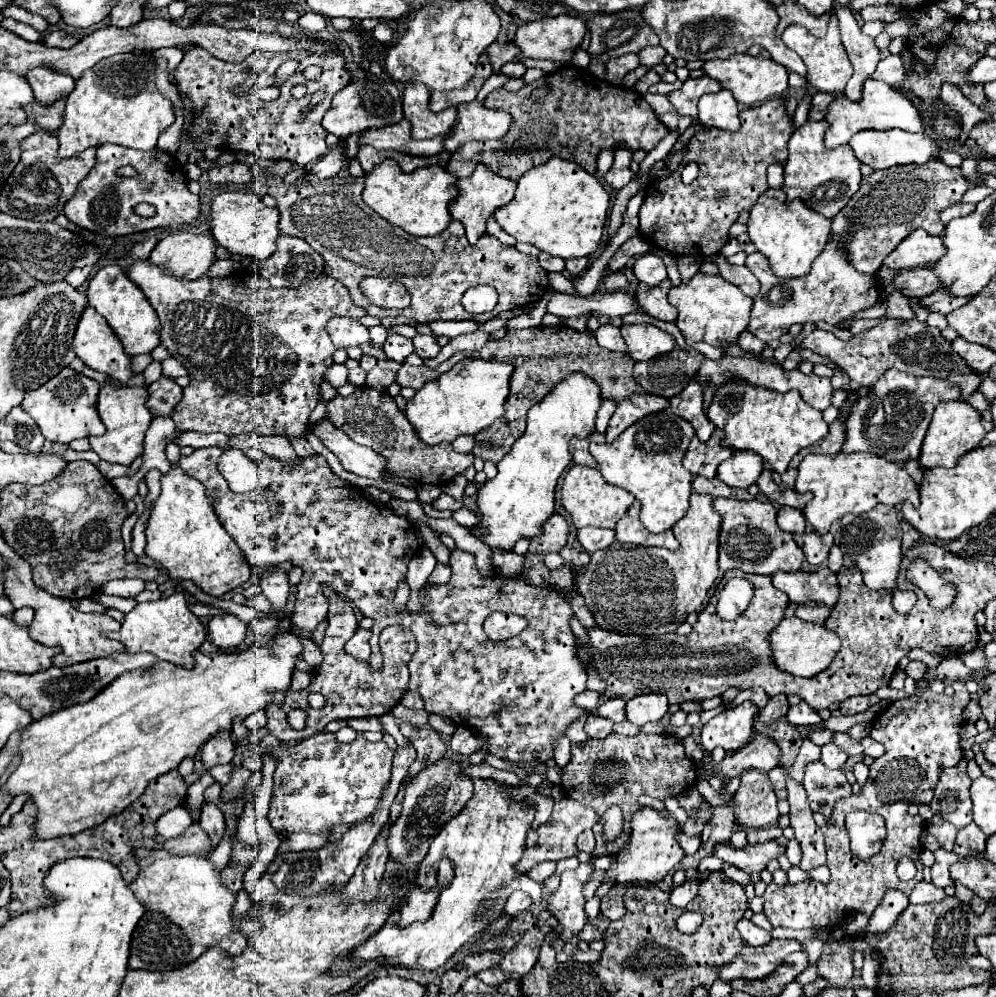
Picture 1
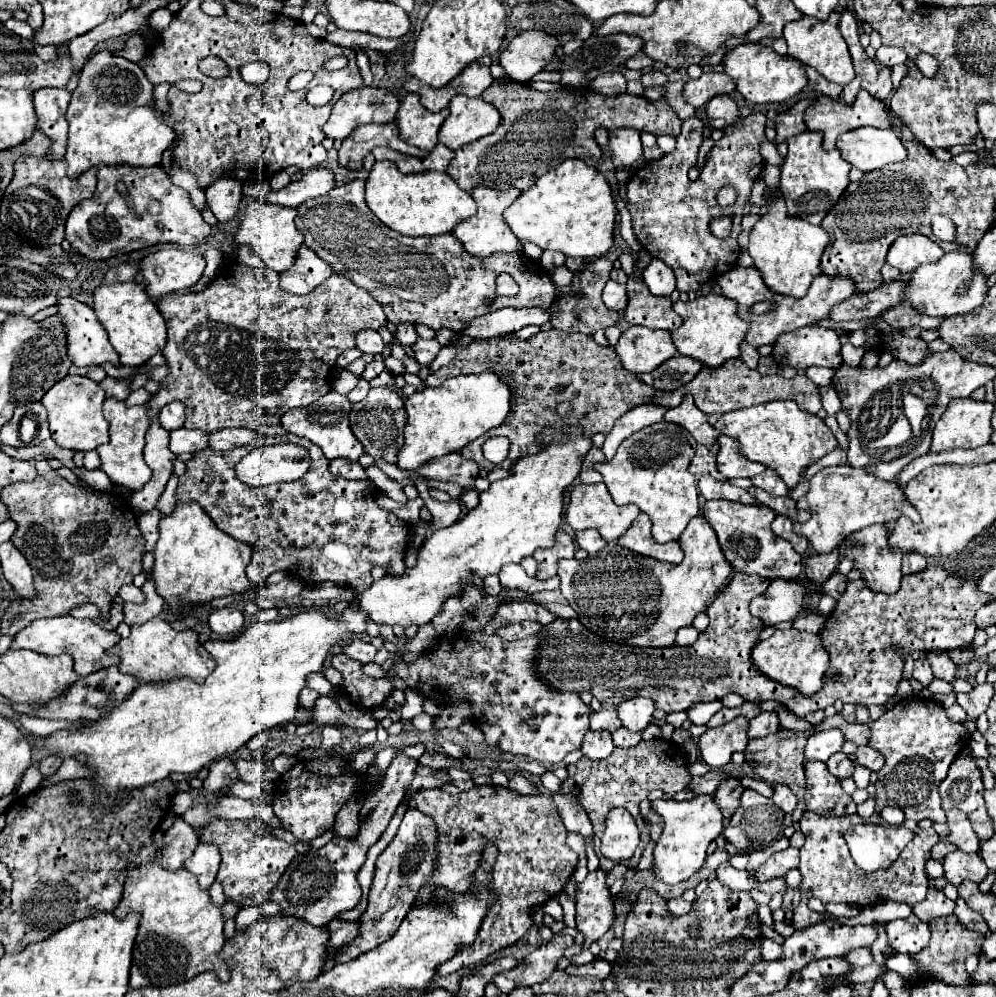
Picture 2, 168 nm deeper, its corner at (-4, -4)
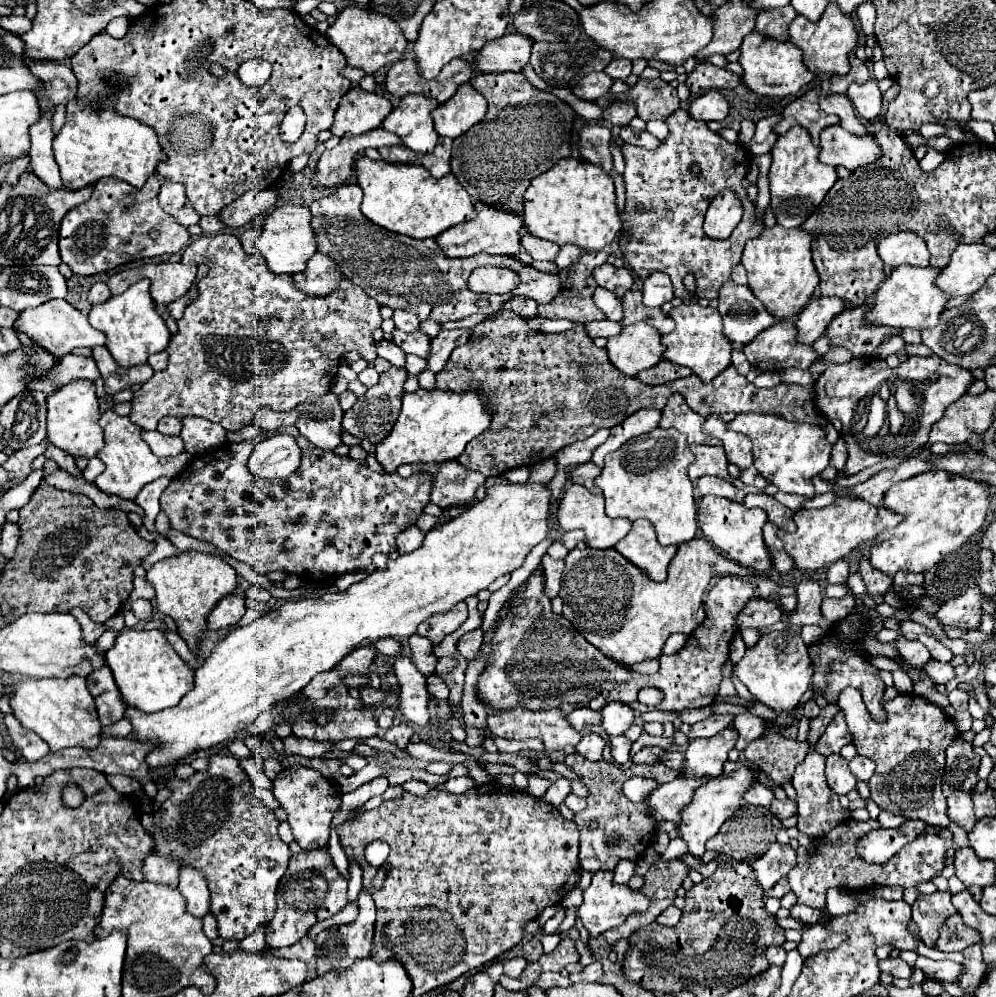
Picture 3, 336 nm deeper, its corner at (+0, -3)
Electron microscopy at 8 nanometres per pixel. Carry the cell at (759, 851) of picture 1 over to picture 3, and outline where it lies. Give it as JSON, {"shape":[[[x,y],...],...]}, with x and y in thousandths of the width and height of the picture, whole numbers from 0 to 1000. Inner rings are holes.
{"shape":[[[776,847],[764,861],[756,865],[758,881],[766,891],[774,891],[780,887],[782,881],[790,879],[798,867],[798,853],[794,849]]]}

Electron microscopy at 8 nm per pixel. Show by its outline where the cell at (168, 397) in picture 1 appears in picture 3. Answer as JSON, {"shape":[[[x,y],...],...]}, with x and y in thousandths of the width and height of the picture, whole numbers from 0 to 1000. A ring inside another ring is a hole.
{"shape":[[[166,417],[166,419],[160,421],[158,431],[160,431],[162,435],[180,435],[180,433],[182,433],[182,421],[178,421],[178,419],[174,419],[174,417]]]}

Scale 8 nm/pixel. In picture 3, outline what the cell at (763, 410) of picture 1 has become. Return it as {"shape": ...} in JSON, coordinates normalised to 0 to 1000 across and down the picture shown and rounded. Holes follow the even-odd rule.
{"shape":[[[740,415],[738,421],[730,425],[732,431],[748,435],[756,443],[756,465],[762,475],[778,485],[784,493],[802,495],[816,499],[818,491],[814,487],[814,477],[824,475],[832,465],[834,445],[828,439],[828,431],[820,425],[792,423],[782,415]]]}

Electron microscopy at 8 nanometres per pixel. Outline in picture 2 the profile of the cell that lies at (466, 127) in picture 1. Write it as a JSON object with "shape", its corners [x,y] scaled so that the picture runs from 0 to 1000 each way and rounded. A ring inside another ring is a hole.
{"shape":[[[459,95],[451,103],[451,111],[451,117],[441,129],[441,141],[455,151],[495,133],[503,121],[501,111],[483,97]]]}

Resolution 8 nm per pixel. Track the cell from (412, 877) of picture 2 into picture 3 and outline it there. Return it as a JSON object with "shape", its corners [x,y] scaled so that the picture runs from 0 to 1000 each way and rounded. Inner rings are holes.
{"shape":[[[362,891],[358,907],[360,907],[360,919],[358,919],[356,925],[334,929],[330,933],[324,933],[316,941],[316,947],[318,947],[318,977],[326,977],[330,973],[350,971],[350,967],[354,967],[354,963],[372,957],[374,931],[377,931],[377,907],[374,907],[374,901],[370,899],[370,895],[366,891]]]}

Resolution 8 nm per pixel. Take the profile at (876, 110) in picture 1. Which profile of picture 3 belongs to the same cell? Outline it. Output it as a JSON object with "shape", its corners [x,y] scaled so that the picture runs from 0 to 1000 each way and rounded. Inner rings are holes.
{"shape":[[[812,90],[804,98],[796,100],[786,110],[786,120],[780,126],[780,134],[788,134],[796,126],[806,126],[812,130],[816,144],[822,144],[822,134],[830,126],[842,124],[842,116],[830,114],[822,108],[822,90]]]}

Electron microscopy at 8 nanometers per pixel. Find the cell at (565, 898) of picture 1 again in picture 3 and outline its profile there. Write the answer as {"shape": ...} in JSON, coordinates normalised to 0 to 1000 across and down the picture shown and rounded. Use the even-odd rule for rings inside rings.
{"shape":[[[597,875],[593,887],[585,893],[585,907],[579,911],[579,919],[583,921],[585,929],[591,933],[593,939],[601,939],[621,927],[628,925],[628,921],[636,915],[648,915],[652,909],[652,901],[630,891],[628,887],[615,885],[615,875]]]}

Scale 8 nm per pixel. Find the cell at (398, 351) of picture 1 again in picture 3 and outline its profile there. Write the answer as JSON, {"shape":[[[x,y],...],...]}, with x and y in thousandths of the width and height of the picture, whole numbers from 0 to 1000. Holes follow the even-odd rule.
{"shape":[[[399,311],[399,313],[395,315],[395,323],[397,323],[397,327],[399,327],[401,331],[405,331],[405,333],[417,333],[417,331],[421,329],[419,317],[417,317],[415,313],[409,313],[409,311]]]}

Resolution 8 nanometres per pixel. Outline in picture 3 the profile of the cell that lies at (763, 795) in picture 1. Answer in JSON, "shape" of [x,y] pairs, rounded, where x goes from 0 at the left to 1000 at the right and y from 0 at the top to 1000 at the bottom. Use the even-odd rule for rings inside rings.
{"shape":[[[766,808],[742,810],[742,814],[724,828],[720,839],[710,845],[709,853],[748,865],[764,861],[778,845],[776,822],[774,812]]]}

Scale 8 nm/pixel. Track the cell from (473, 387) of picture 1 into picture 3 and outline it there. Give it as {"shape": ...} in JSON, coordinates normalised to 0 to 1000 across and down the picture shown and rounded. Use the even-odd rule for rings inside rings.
{"shape":[[[419,389],[417,393],[405,397],[405,409],[395,427],[395,433],[383,445],[379,445],[379,463],[395,475],[401,465],[443,465],[457,461],[473,443],[473,439],[481,437],[491,427],[491,423],[493,413],[483,397],[479,397],[479,391],[459,395],[439,389]]]}

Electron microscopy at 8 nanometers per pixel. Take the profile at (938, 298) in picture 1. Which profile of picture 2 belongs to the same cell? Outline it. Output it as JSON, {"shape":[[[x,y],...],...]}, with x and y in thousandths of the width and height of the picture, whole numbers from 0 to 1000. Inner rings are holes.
{"shape":[[[903,304],[895,310],[891,310],[889,314],[885,314],[887,322],[893,324],[899,332],[905,332],[905,330],[915,330],[915,328],[925,328],[925,330],[941,330],[941,326],[947,322],[947,320],[939,320],[939,318],[929,318],[921,312],[917,312],[917,308],[909,306],[909,304]]]}

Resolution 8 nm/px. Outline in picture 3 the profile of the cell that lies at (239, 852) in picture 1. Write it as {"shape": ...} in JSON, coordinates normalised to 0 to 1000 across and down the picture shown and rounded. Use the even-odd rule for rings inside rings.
{"shape":[[[212,758],[208,774],[196,774],[190,782],[172,778],[168,782],[168,788],[174,792],[174,796],[168,800],[168,804],[164,804],[160,812],[164,828],[158,828],[154,835],[156,851],[162,857],[178,859],[186,867],[196,867],[206,875],[212,893],[212,915],[218,921],[220,939],[224,943],[242,943],[250,939],[260,927],[274,921],[278,887],[286,877],[292,859],[290,849],[278,837],[280,822],[276,820],[274,812],[266,810],[264,804],[252,796],[250,778],[246,778],[240,762],[234,758]]]}

